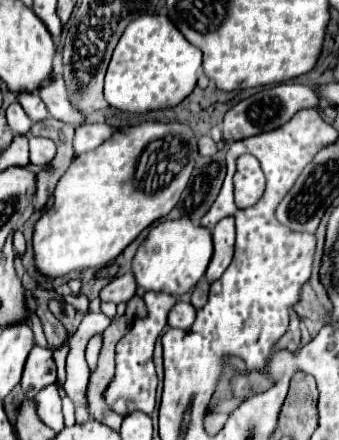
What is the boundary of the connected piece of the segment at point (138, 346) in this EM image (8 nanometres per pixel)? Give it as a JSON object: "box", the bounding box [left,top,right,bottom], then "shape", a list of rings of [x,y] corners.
{"box":[104,292,176,415],"shape":[[[146,292],[143,296],[148,315],[144,319],[136,319],[132,323],[132,329],[118,341],[116,345],[116,375],[112,377],[112,383],[108,385],[108,391],[104,391],[104,401],[108,409],[116,411],[118,415],[130,415],[132,411],[142,411],[150,415],[156,405],[156,371],[152,363],[152,351],[158,335],[166,327],[166,315],[174,307],[176,297],[166,293]]]}

